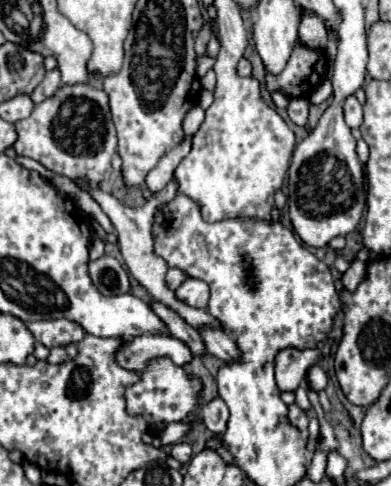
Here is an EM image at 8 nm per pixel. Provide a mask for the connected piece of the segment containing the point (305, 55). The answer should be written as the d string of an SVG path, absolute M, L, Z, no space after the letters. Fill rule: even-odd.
M296 44L284 72L280 76L272 76L272 74L266 74L266 84L268 84L268 90L270 92L284 92L288 96L310 96L310 82L308 76L312 72L312 66L318 62L318 60L324 60L324 54L318 52L318 50L310 50L302 44Z

